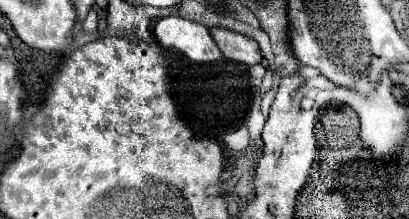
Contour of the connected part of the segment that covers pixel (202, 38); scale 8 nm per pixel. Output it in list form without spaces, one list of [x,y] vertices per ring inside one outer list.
[[[170,16],[170,18],[158,20],[158,22],[154,24],[154,36],[156,36],[156,40],[158,40],[166,50],[178,50],[178,52],[182,52],[184,56],[188,56],[192,62],[210,63],[216,62],[216,60],[222,60],[222,52],[218,50],[216,42],[212,40],[208,28],[202,26],[202,24],[194,24],[194,22],[188,20],[188,18]]]

